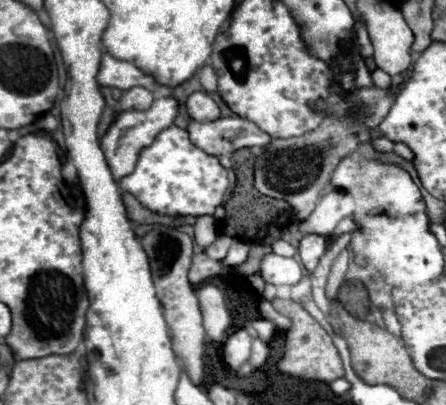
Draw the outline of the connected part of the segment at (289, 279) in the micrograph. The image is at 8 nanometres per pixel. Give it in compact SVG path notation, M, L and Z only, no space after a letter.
M267 254L261 262L261 276L265 282L281 286L281 284L297 284L303 278L303 268L295 258L285 258L277 254Z

